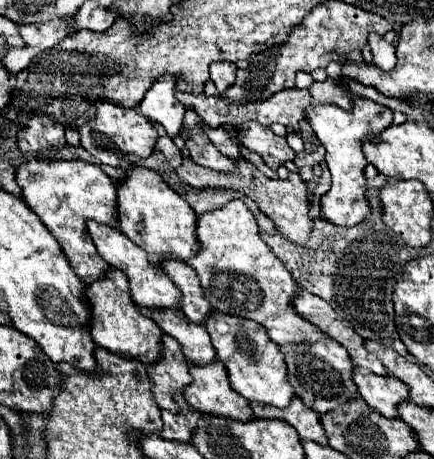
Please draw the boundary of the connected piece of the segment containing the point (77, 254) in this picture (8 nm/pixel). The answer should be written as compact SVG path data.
M30 159L18 167L16 179L18 179L18 185L22 187L24 201L40 217L40 221L48 227L48 231L58 239L74 273L86 283L96 283L104 279L110 265L98 255L94 241L88 237L86 221L92 219L110 227L118 225L116 183L98 165L92 165L80 159L74 159L74 161Z

